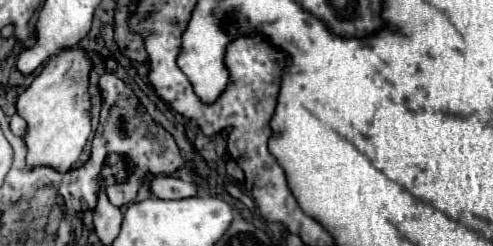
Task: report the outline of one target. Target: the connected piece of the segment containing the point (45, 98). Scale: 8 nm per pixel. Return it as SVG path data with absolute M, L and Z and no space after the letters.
M73 47L55 55L41 75L25 89L17 101L17 113L27 121L25 145L29 149L29 165L57 165L57 169L69 169L77 163L87 139L91 135L91 95L89 73L93 61L85 49Z

